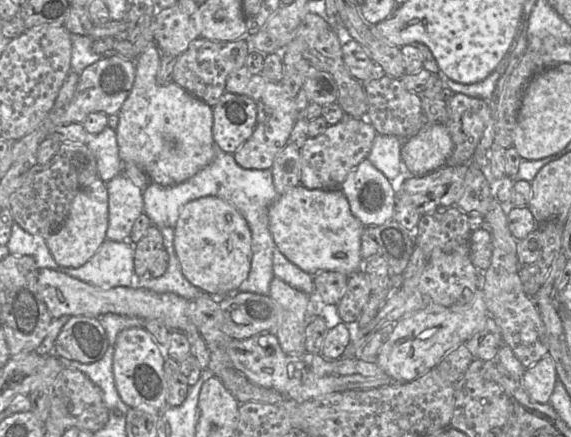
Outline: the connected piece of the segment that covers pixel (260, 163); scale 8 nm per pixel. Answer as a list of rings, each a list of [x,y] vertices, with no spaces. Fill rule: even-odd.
[[[244,65],[231,73],[225,91],[250,97],[257,106],[257,121],[251,137],[234,153],[236,163],[244,169],[271,169],[276,155],[289,143],[294,125],[295,99],[290,97],[281,83],[273,83],[261,74],[252,74]]]

